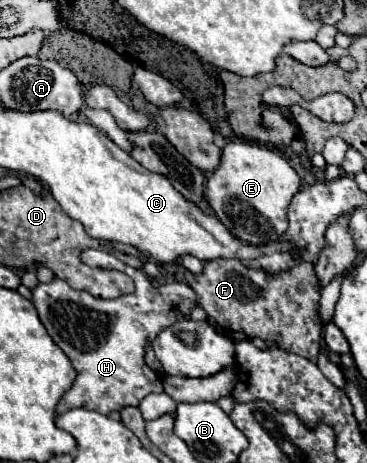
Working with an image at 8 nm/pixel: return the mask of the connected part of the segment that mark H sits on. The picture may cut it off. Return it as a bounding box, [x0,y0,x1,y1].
[33,249,197,414]

